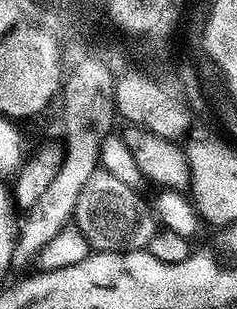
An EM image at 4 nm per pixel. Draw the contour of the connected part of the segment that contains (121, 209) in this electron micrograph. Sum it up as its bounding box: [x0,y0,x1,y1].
[73,167,157,253]

